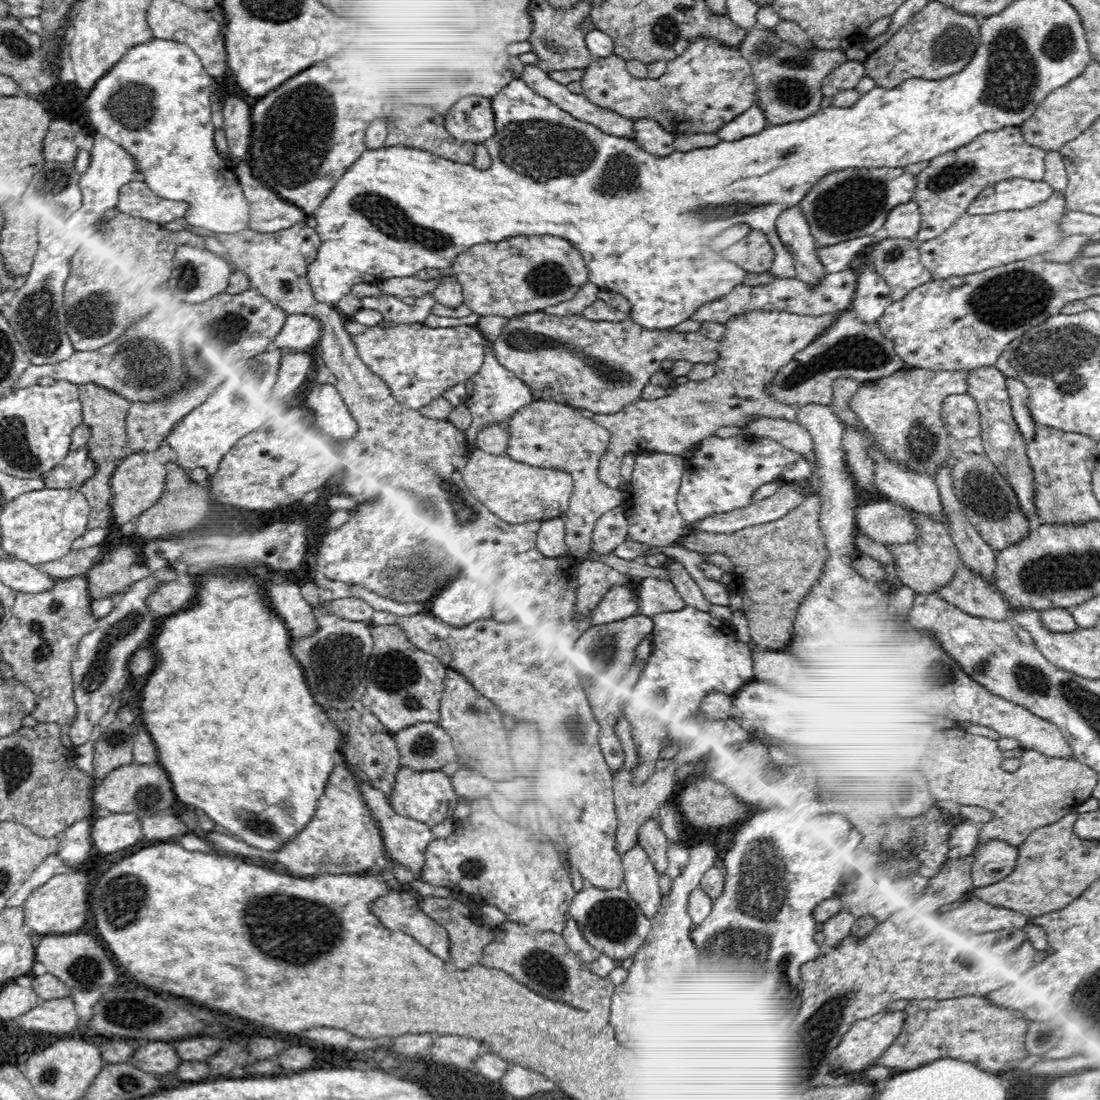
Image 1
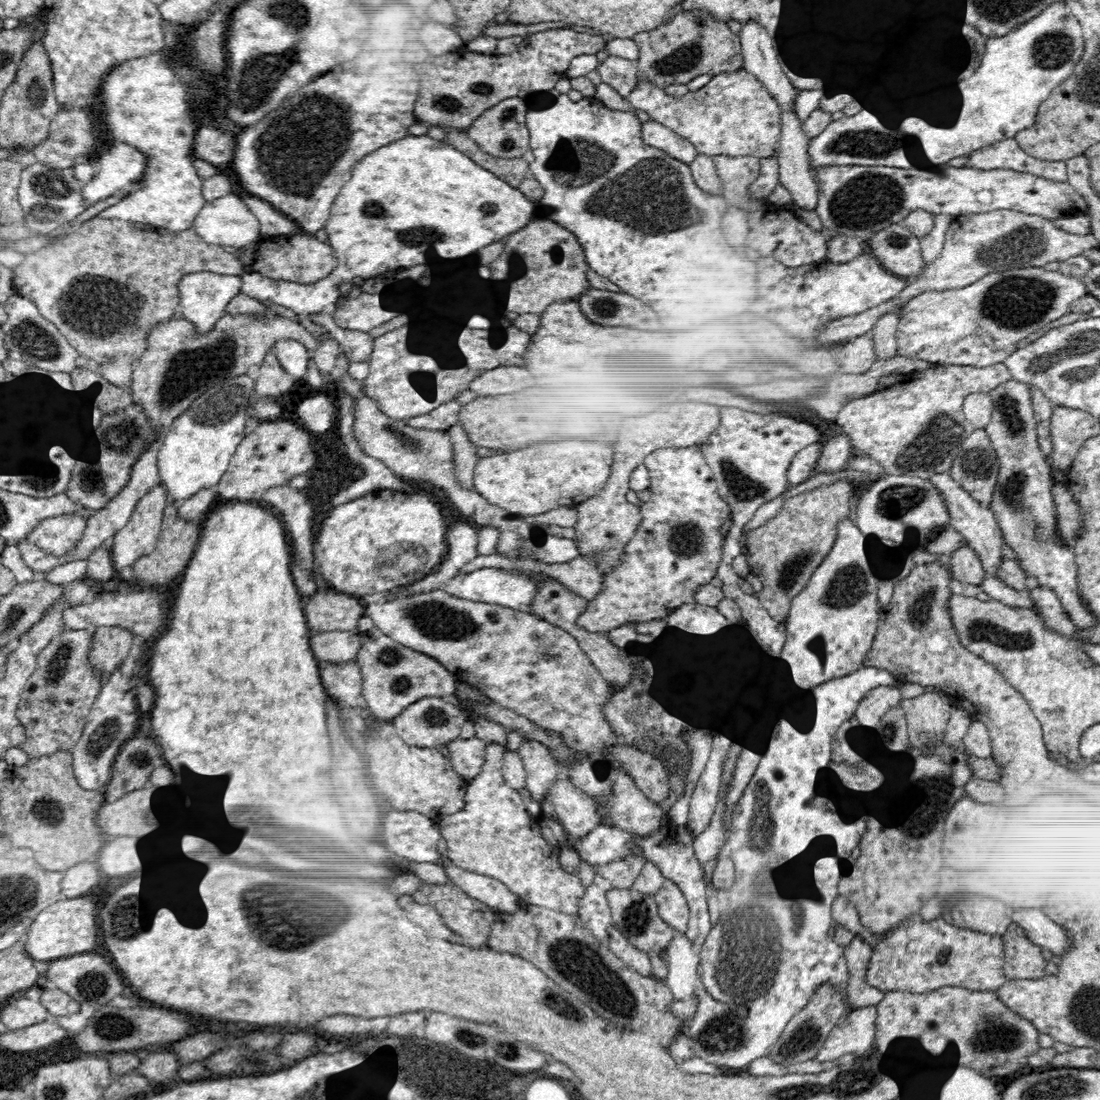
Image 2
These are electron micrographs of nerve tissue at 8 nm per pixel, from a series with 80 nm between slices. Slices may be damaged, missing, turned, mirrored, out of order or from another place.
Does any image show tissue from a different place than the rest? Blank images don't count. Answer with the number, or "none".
none

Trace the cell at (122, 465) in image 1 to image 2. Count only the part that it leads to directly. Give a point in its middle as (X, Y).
(140, 535)

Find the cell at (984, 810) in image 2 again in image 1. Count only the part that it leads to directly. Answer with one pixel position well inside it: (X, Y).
(996, 858)

